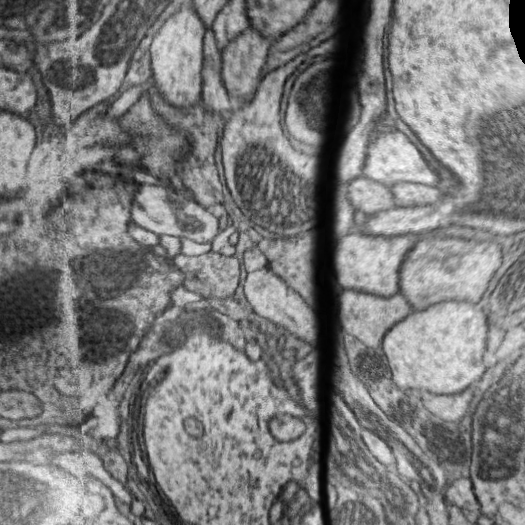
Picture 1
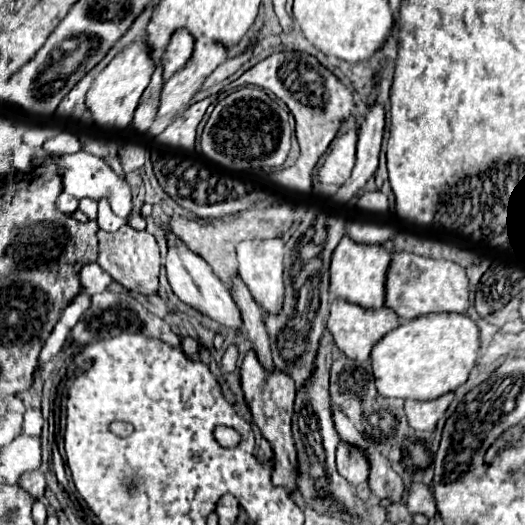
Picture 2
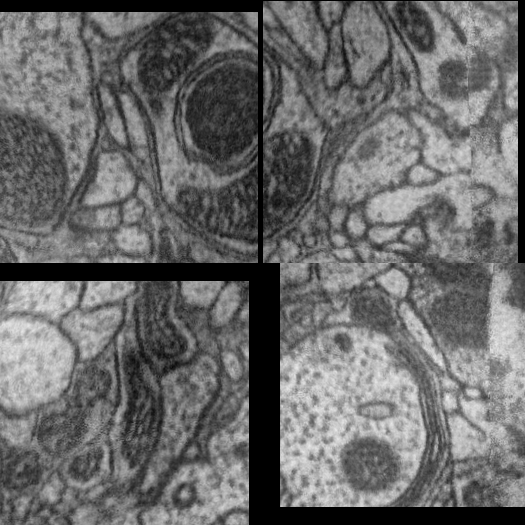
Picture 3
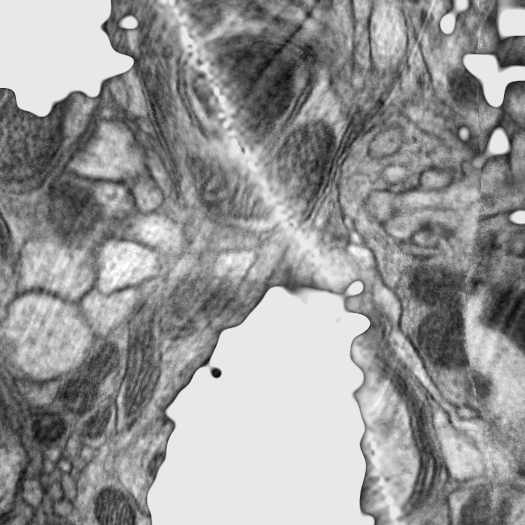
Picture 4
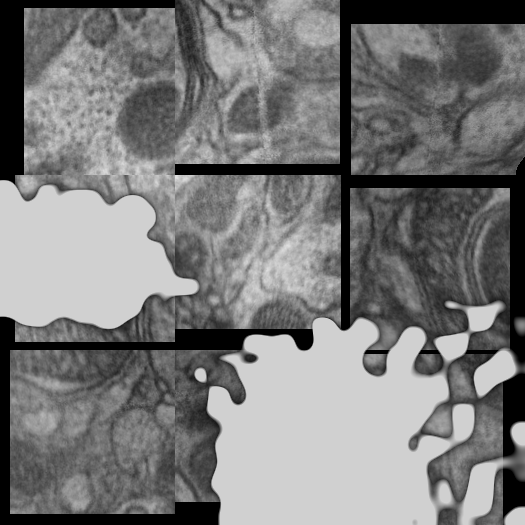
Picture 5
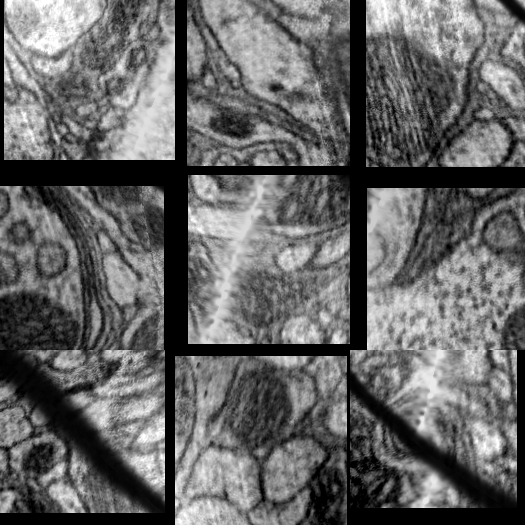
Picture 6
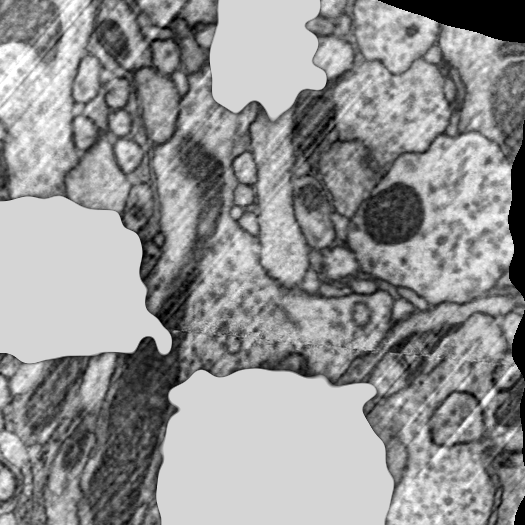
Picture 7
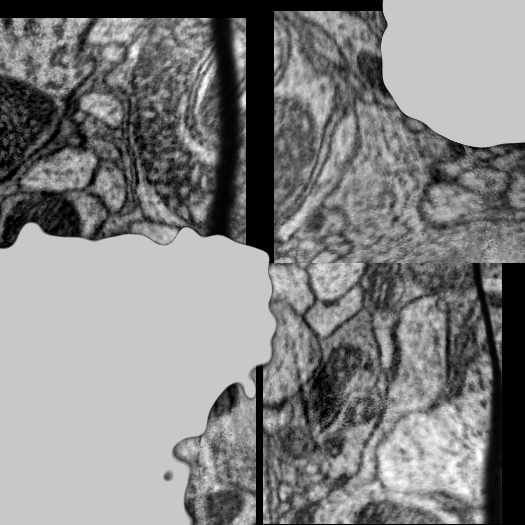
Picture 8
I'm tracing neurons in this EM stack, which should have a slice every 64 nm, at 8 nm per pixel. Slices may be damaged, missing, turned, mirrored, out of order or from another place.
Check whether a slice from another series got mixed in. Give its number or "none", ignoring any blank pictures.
7

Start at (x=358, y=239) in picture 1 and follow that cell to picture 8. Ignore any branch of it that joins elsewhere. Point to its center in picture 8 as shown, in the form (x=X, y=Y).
(x=331, y=276)

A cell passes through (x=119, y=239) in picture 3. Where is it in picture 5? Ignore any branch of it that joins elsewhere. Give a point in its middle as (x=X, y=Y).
(x=437, y=419)

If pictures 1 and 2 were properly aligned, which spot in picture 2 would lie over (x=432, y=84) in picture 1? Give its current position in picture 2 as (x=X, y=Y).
(x=428, y=145)

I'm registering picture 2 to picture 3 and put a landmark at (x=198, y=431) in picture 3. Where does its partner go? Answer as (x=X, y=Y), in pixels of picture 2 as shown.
(x=264, y=422)

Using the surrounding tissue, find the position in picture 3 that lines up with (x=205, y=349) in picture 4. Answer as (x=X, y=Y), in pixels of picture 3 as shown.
(x=204, y=371)

